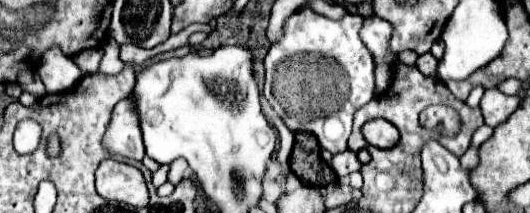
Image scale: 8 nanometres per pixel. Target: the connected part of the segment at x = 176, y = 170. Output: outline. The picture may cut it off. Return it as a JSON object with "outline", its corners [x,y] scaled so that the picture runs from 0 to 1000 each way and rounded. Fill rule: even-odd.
{"outline":[[[342,742],[323,761],[319,779],[323,779],[323,798],[319,798],[319,854],[323,864],[338,864],[345,836],[360,836],[360,798],[357,798],[353,761],[345,761]]]}

